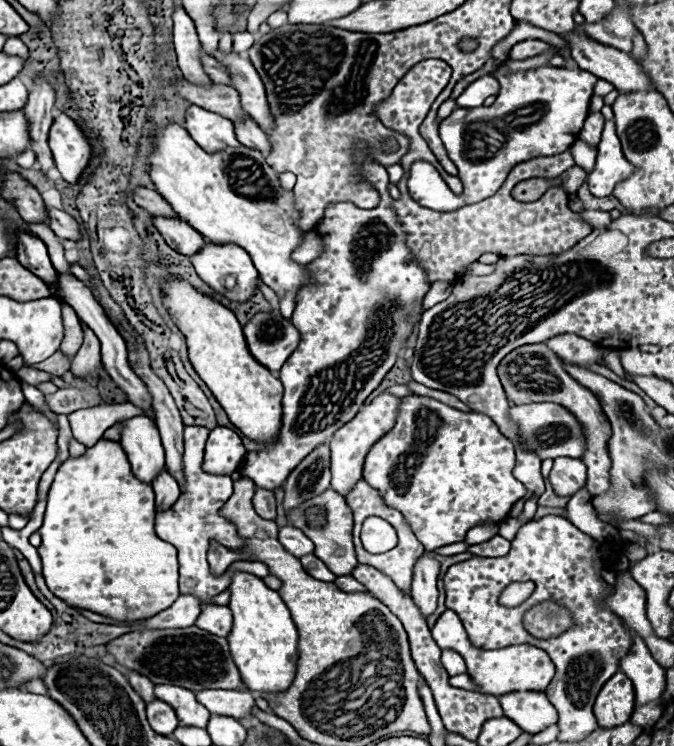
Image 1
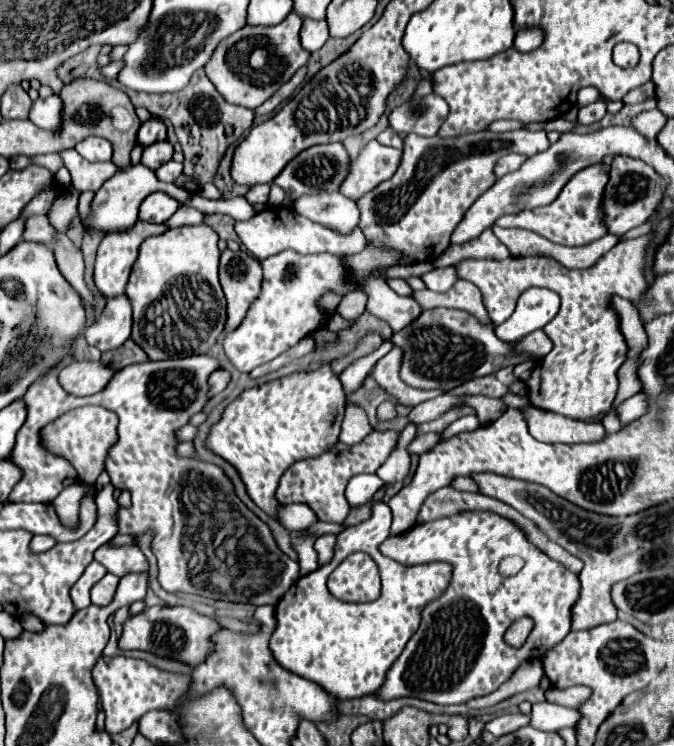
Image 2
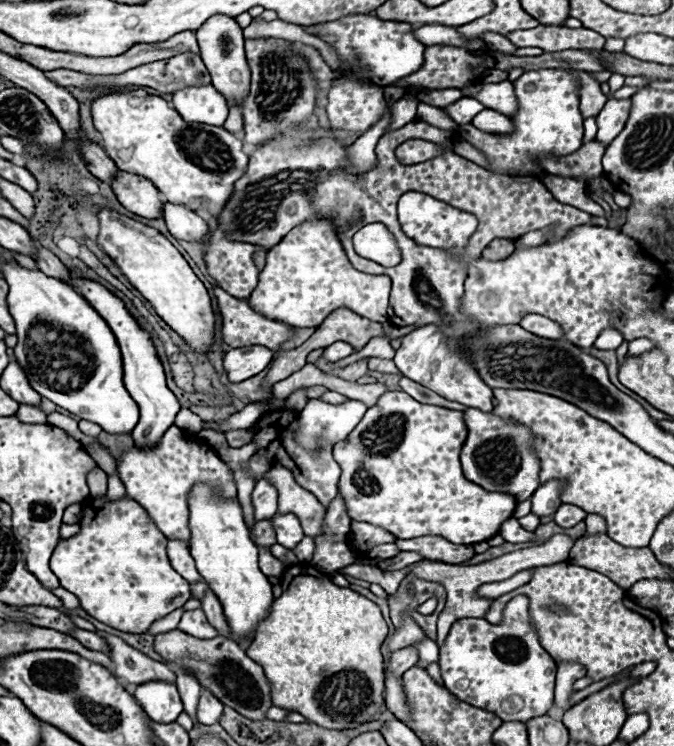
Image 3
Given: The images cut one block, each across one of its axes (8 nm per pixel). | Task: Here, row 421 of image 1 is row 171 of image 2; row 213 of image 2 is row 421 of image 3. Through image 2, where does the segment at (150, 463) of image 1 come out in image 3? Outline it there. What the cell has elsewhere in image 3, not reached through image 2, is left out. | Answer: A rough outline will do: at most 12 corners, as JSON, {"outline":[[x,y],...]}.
{"outline":[[2,264],[32,388],[110,434],[139,407],[72,286]]}

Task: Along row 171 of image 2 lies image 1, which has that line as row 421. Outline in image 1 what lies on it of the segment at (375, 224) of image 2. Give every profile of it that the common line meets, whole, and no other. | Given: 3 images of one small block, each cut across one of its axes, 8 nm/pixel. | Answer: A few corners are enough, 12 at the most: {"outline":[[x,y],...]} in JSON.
{"outline":[[404,396],[362,476],[432,552],[526,486],[486,414]]}

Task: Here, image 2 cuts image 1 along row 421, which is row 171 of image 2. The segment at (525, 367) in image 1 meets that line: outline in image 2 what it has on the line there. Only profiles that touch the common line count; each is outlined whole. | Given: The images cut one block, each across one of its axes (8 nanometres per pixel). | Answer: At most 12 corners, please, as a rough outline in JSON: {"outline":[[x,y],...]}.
{"outline":[[588,166],[552,204],[500,216],[562,246],[606,234],[600,202],[610,166]]}

